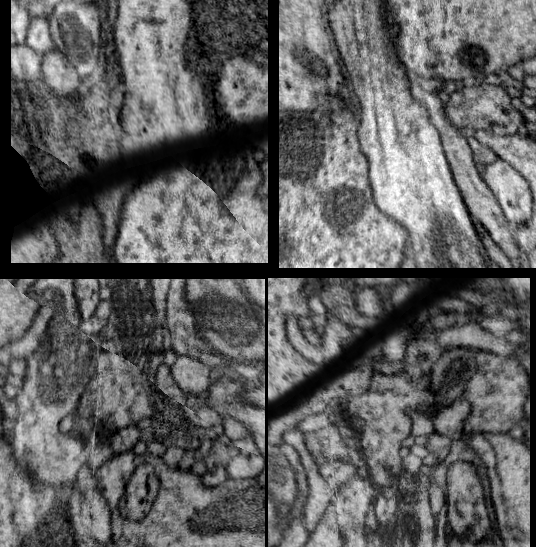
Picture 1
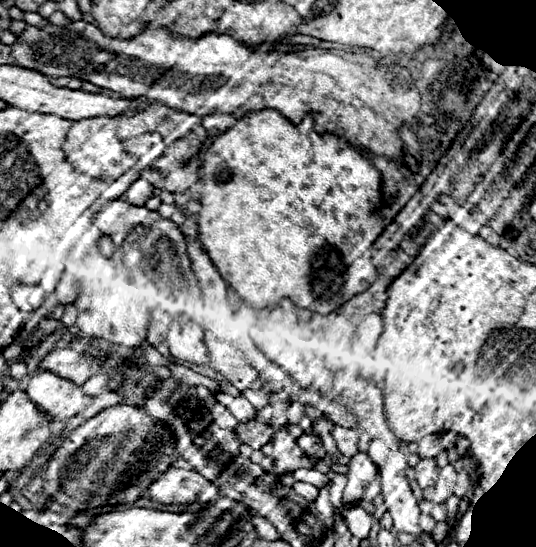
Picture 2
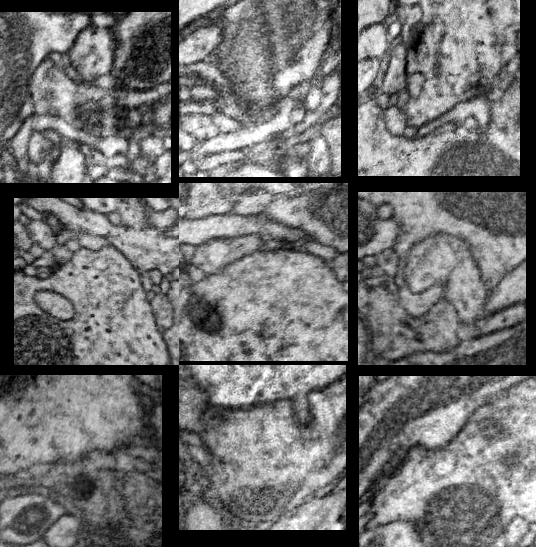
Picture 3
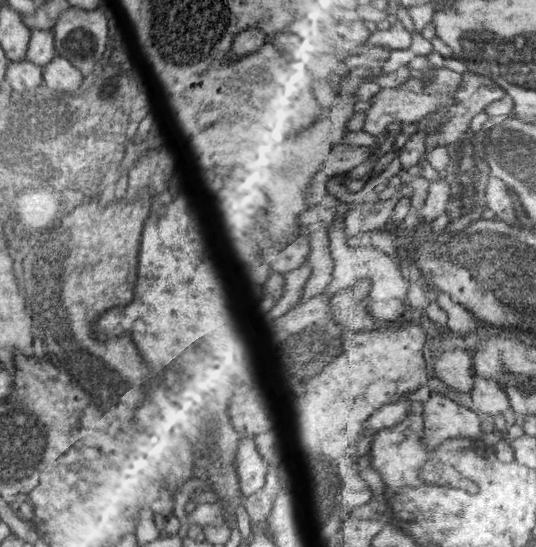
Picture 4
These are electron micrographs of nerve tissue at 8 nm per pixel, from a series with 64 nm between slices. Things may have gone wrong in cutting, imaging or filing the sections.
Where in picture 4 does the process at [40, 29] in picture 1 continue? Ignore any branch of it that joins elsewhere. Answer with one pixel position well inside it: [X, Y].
[40, 52]

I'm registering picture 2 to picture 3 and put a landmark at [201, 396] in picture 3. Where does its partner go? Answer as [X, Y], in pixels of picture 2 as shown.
[389, 198]

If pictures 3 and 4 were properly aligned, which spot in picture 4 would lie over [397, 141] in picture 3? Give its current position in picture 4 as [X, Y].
[367, 416]

